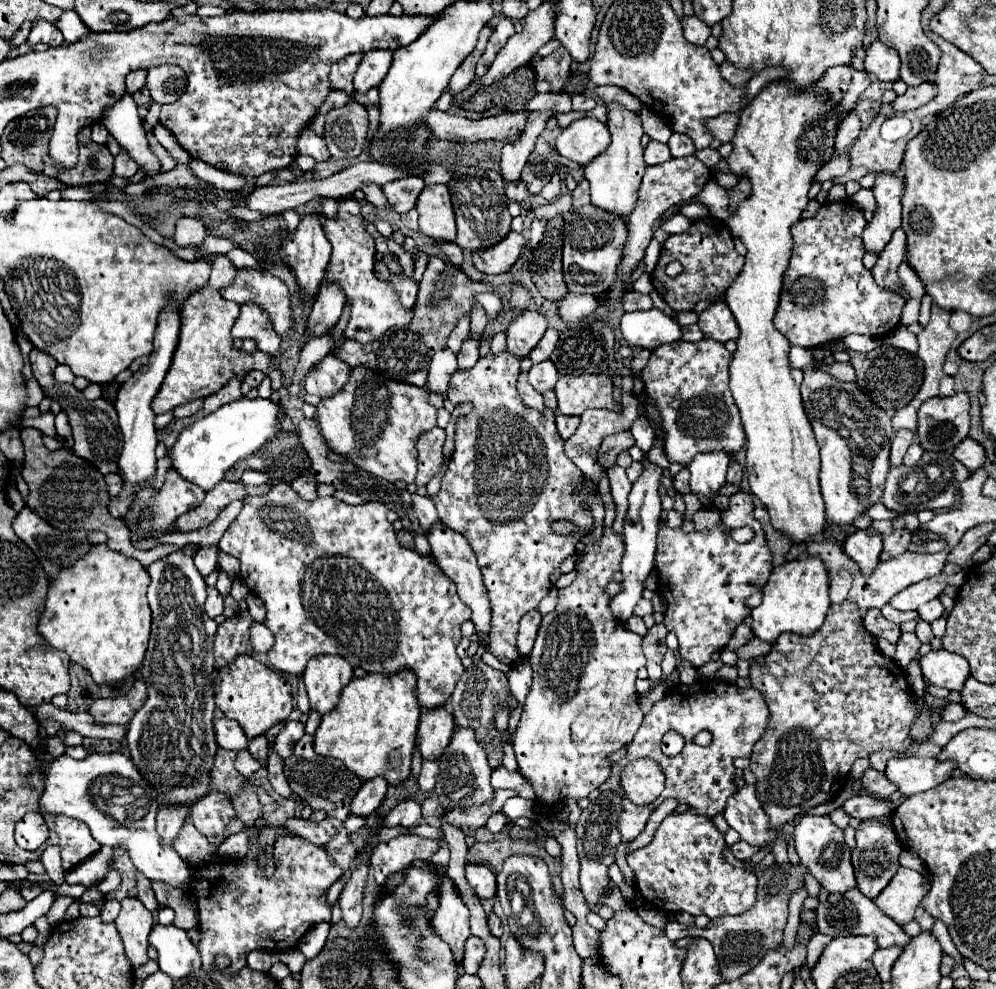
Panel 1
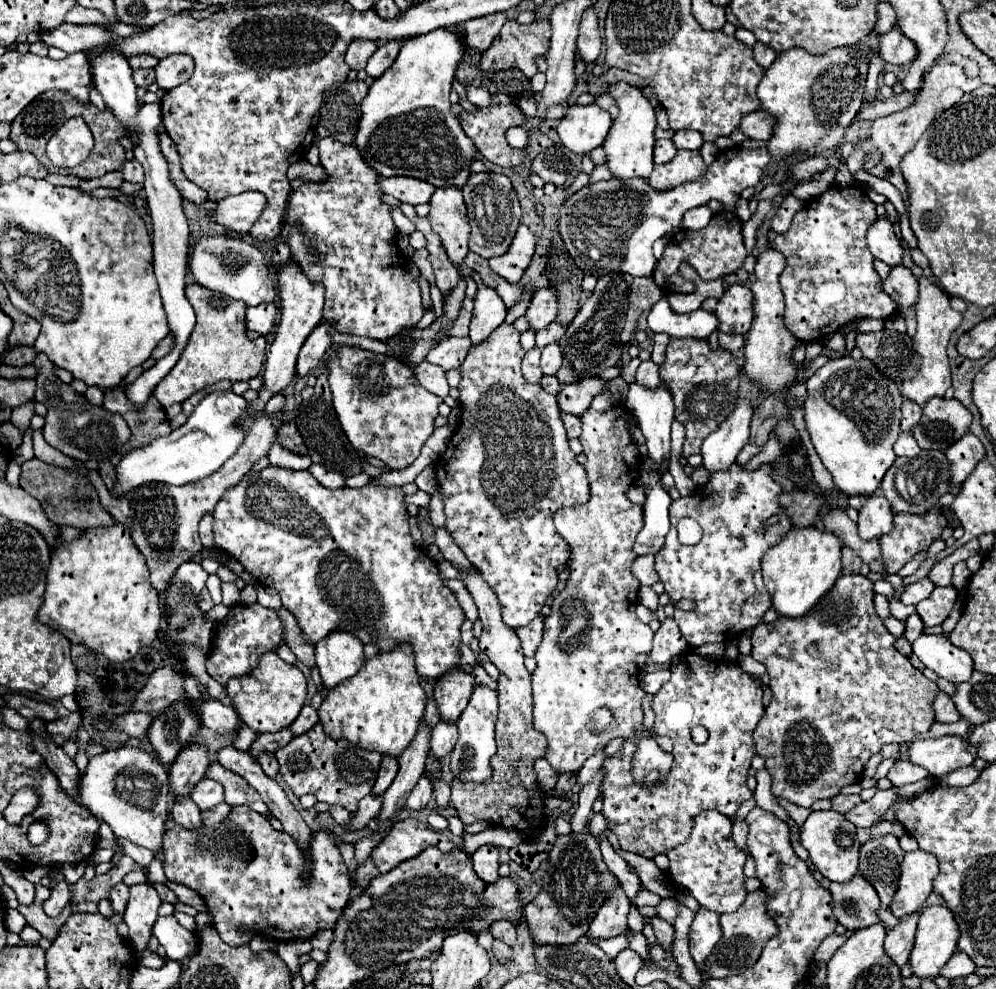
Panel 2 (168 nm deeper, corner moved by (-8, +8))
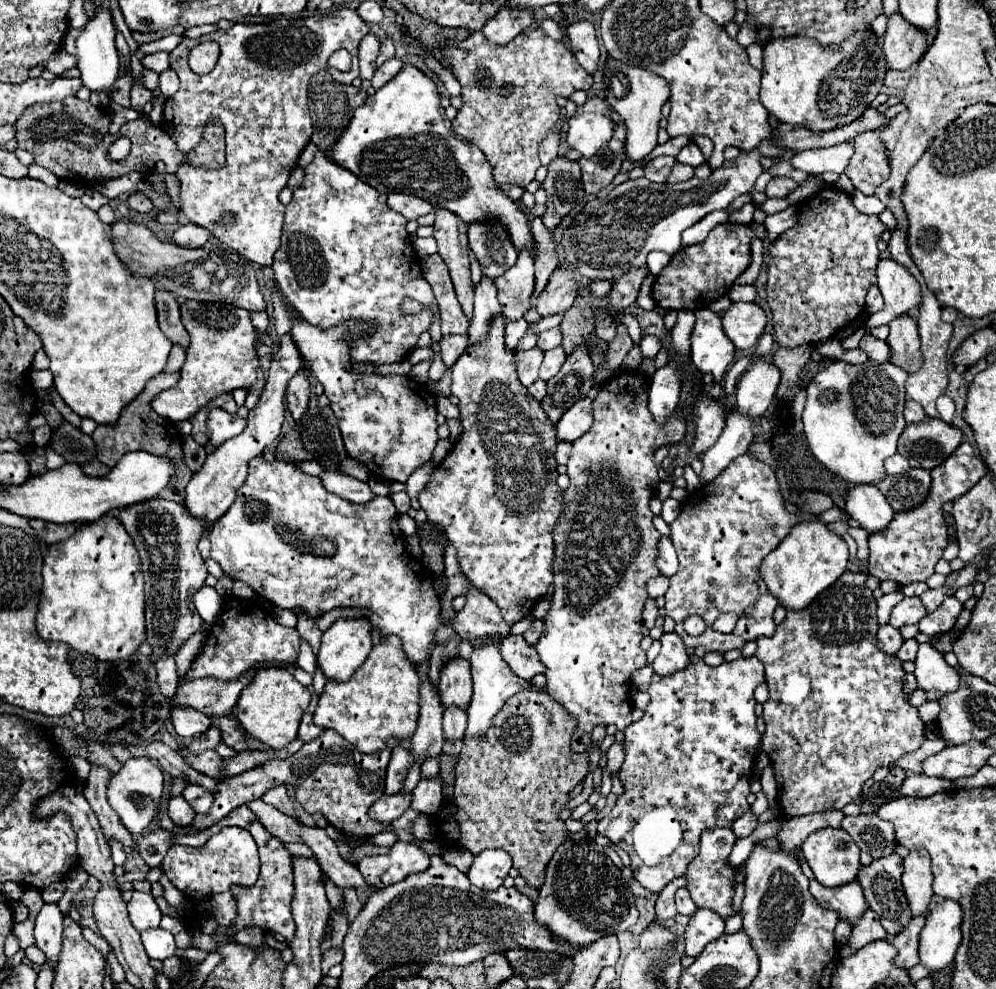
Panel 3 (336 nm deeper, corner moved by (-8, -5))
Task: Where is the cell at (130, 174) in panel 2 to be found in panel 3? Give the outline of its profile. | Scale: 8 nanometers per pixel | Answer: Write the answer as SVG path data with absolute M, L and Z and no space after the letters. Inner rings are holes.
M134 193L130 199L128 199L128 207L132 209L132 211L138 211L138 213L150 213L152 209L154 209L154 205L152 205L152 201L148 199L148 197L144 197L142 193Z

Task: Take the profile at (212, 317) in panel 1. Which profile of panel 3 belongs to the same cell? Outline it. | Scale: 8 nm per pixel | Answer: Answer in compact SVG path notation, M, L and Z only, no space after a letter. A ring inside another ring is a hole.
M184 301L182 307L182 323L190 335L190 347L186 355L186 363L182 367L180 381L158 393L152 399L152 409L170 421L190 419L196 411L200 411L208 401L222 393L232 393L240 387L252 387L258 373L258 355L256 343L258 333L252 325L250 313L246 309L220 303L220 301Z

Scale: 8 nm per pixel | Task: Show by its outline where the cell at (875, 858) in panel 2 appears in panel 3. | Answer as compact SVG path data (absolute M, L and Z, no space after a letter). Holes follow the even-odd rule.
M892 853L890 857L882 857L882 859L876 859L872 861L872 865L868 867L862 867L860 873L858 873L858 881L864 889L864 897L870 905L870 909L874 909L882 921L882 927L886 929L886 933L890 937L894 937L896 933L900 933L900 929L904 929L912 917L910 913L910 907L908 907L908 901L906 901L906 895L904 895L904 889L902 889L902 857L898 857L896 853Z

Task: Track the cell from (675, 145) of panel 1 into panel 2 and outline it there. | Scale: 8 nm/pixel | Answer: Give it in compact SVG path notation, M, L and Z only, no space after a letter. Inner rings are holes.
M678 130L672 140L676 148L684 148L684 150L700 150L700 146L704 144L700 132L696 130Z

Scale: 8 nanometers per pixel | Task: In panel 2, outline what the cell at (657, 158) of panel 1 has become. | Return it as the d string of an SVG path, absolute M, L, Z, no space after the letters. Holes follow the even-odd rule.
M656 140L654 144L654 164L664 164L670 162L676 156L678 148L674 146L672 140Z

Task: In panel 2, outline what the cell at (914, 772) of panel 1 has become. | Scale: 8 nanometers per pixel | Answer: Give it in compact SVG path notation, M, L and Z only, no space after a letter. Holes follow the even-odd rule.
M958 736L914 740L908 750L908 760L928 770L928 774L934 778L940 778L962 766L970 766L974 758L976 748L968 746L968 742Z

